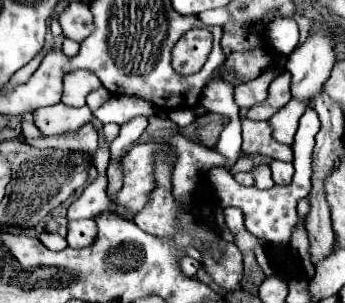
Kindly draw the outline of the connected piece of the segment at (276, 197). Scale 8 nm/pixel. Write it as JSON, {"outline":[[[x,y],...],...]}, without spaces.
{"outline":[[[307,109],[301,119],[299,119],[299,129],[295,133],[295,143],[293,143],[293,151],[295,151],[295,175],[293,181],[289,185],[275,185],[267,191],[259,191],[257,187],[243,187],[239,185],[233,175],[223,169],[223,167],[211,167],[209,169],[209,181],[213,185],[213,193],[215,193],[215,201],[225,209],[225,207],[239,207],[245,213],[245,225],[247,229],[265,239],[267,241],[267,251],[271,255],[271,263],[277,269],[277,273],[281,275],[281,271],[285,273],[293,273],[297,269],[293,255],[289,253],[289,239],[291,239],[291,231],[297,225],[299,217],[297,217],[297,203],[303,197],[307,197],[311,191],[311,153],[313,153],[313,145],[315,145],[315,135],[319,133],[319,117],[315,109]]]}

